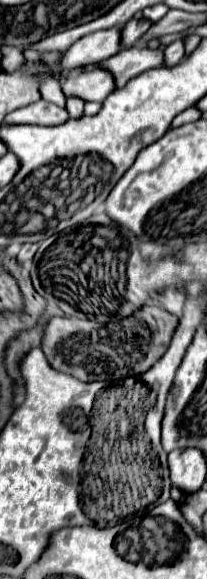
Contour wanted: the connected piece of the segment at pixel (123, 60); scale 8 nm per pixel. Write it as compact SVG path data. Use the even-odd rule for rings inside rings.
M131 46L131 48L123 48L113 58L109 58L107 62L101 62L97 66L107 68L115 76L117 88L123 88L131 78L139 76L141 72L163 66L163 52L159 48L149 50L149 48Z

